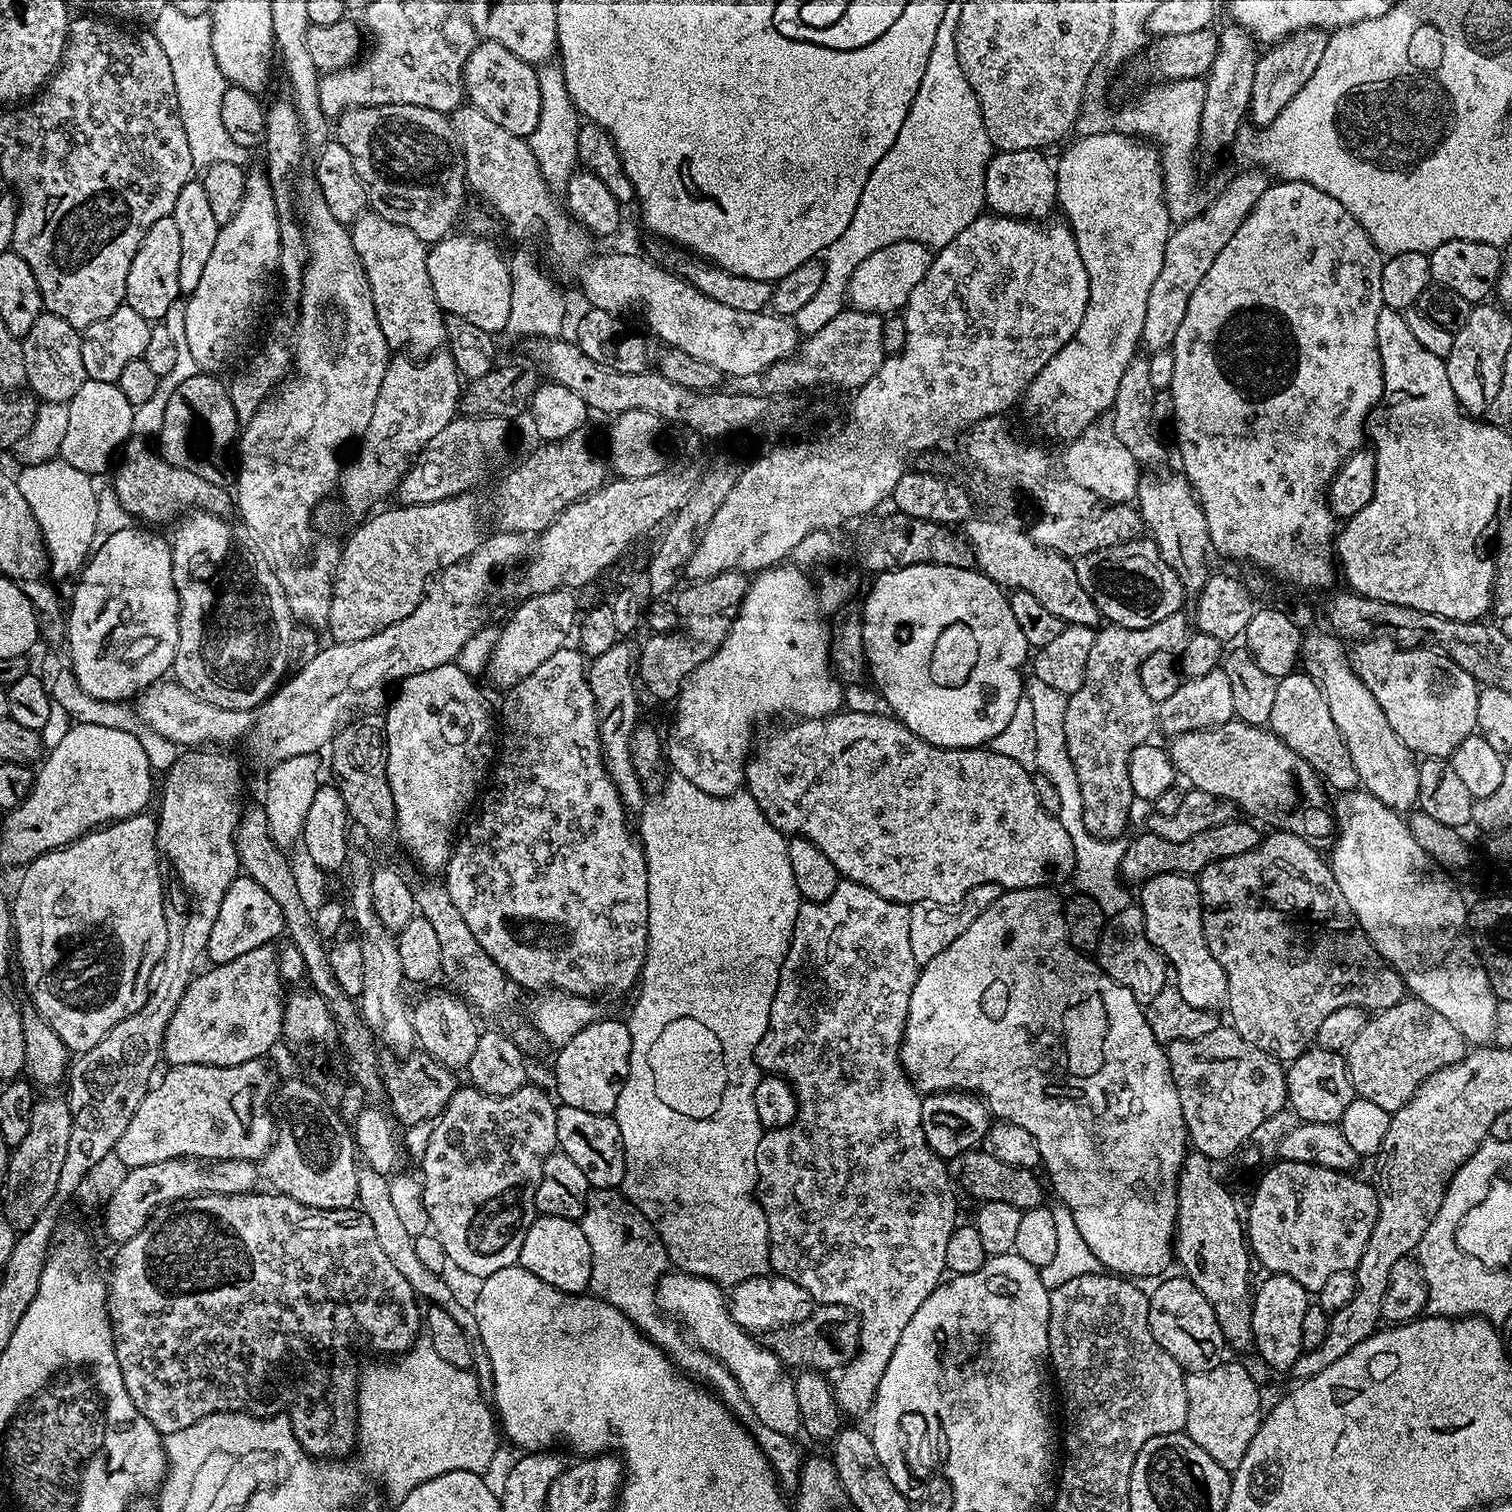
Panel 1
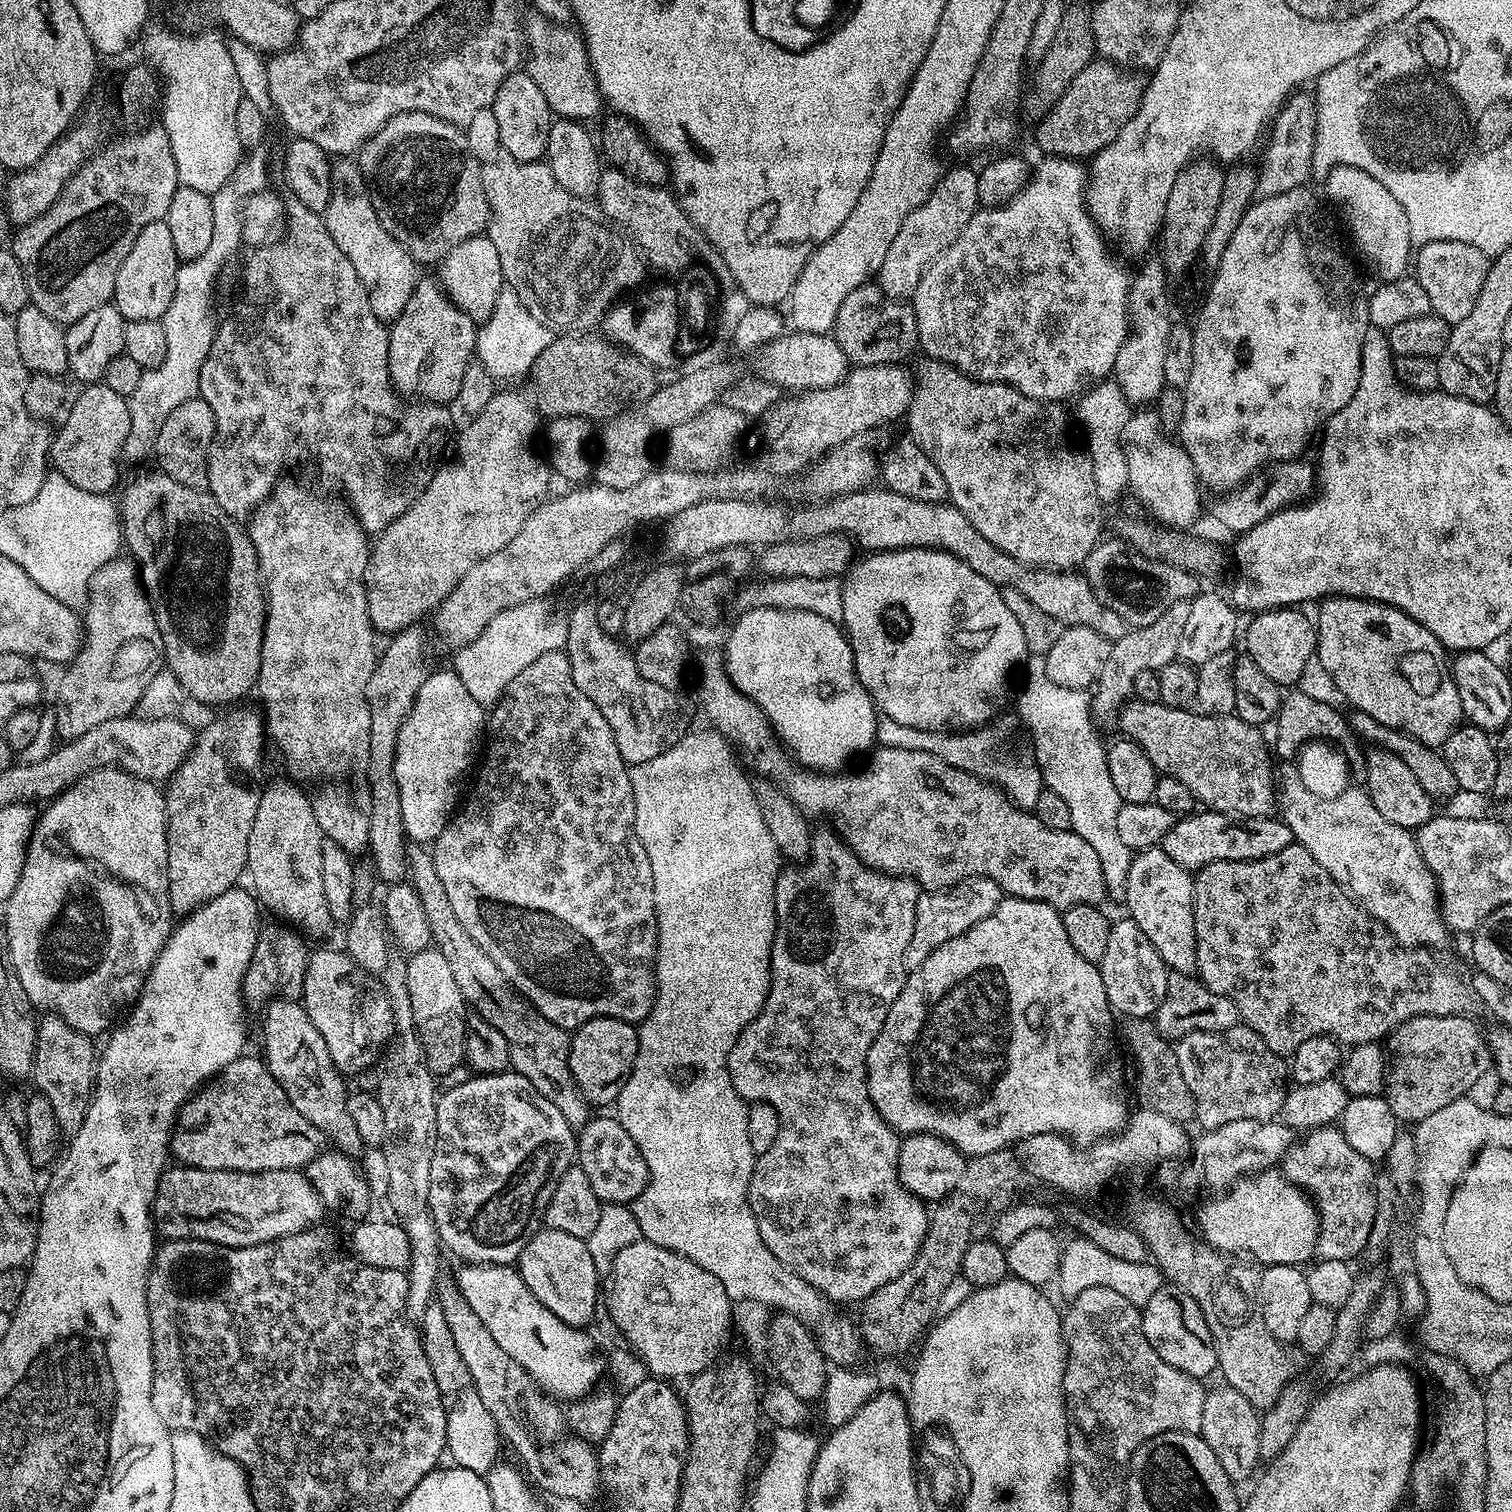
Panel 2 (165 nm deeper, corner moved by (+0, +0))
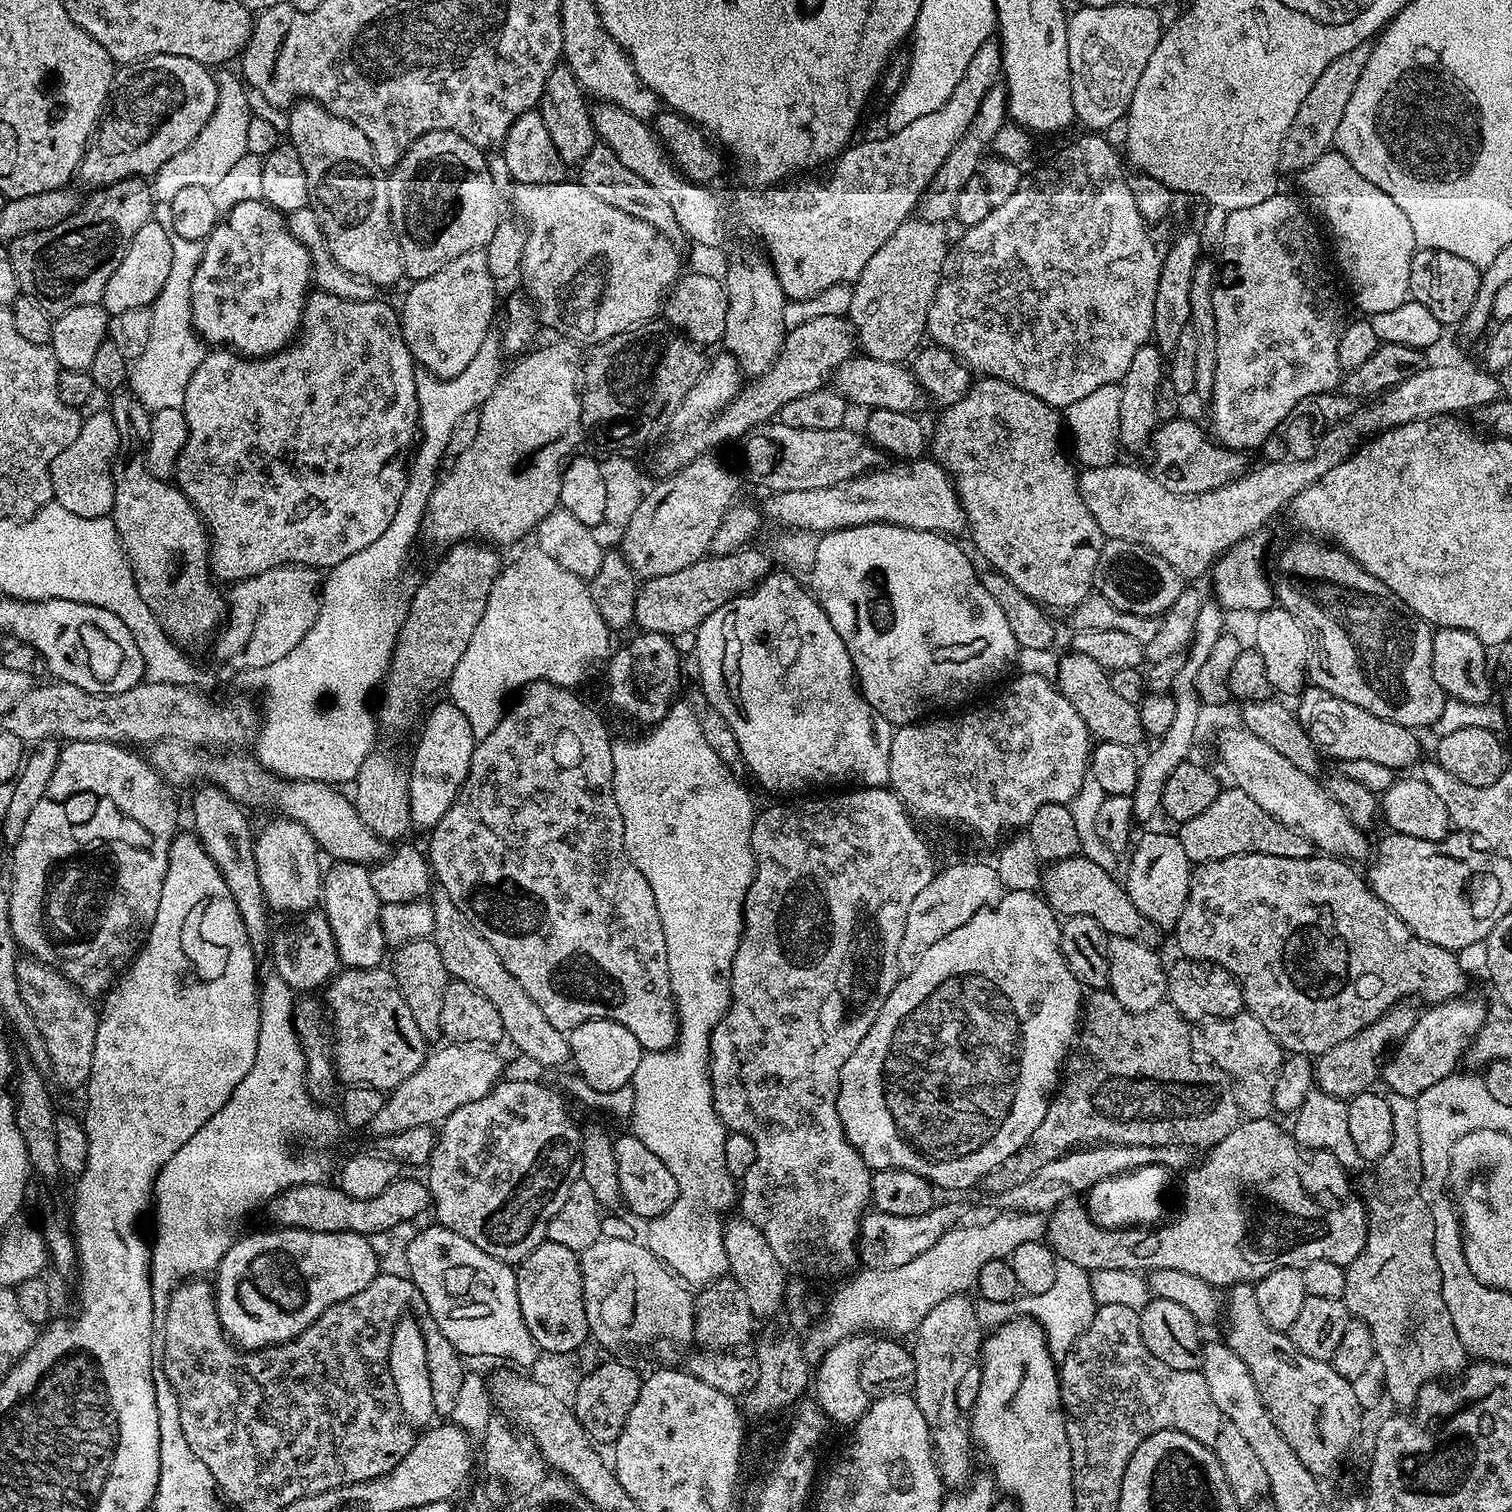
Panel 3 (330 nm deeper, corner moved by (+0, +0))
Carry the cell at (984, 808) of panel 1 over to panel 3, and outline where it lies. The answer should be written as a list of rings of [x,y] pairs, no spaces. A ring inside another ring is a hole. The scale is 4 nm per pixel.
[[[1083,854],[1074,855],[1069,860],[1049,863],[1042,872],[1042,895],[1053,912],[1061,917],[1094,918],[1094,922],[1098,922],[1098,926],[1102,926],[1102,930],[1109,936],[1134,938],[1147,948],[1156,948],[1159,945],[1162,930],[1151,924],[1142,914],[1138,914],[1138,906],[1130,902],[1123,883],[1113,873],[1102,870],[1098,862],[1090,862],[1090,858]]]

